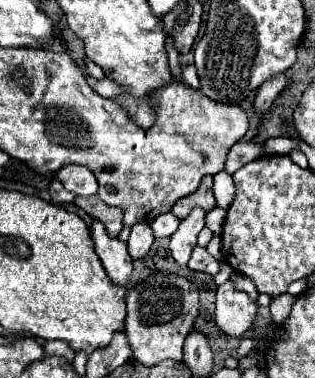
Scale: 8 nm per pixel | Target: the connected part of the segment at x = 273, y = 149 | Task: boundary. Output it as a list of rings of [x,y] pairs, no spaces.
[[[278,136],[262,142],[262,154],[288,154],[290,150],[298,150],[298,138]]]

